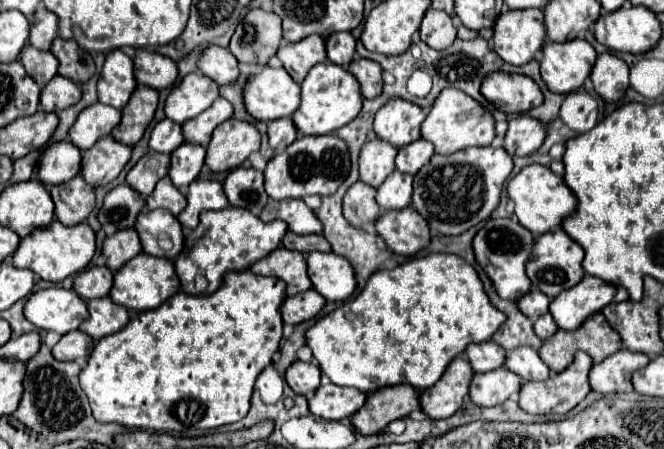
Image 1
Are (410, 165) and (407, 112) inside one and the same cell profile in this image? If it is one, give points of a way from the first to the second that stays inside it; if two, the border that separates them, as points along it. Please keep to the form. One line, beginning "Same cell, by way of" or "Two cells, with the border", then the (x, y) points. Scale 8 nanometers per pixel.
Two cells, with the border (399, 149), (402, 148), (402, 146), (407, 146), (410, 145), (412, 142), (418, 141), (421, 137)

